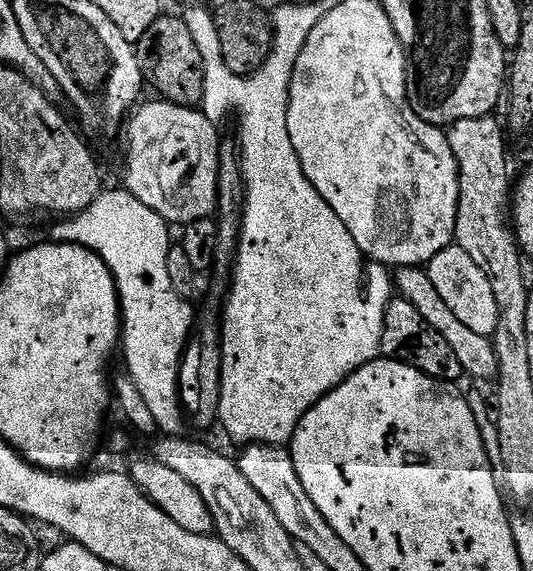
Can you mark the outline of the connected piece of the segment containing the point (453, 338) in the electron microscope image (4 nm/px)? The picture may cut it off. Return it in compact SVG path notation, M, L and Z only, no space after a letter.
M400 266L395 273L395 289L403 299L407 299L413 304L415 311L419 311L419 315L423 315L423 319L427 319L427 323L431 323L431 327L435 327L435 331L439 331L439 335L443 335L443 339L447 339L447 344L451 347L451 352L455 354L455 359L459 359L462 374L470 373L473 377L489 378L496 374L497 360L492 340L471 331L471 327L467 327L448 309L447 303L443 303L443 299L439 299L439 291L435 291L428 272L422 266Z

